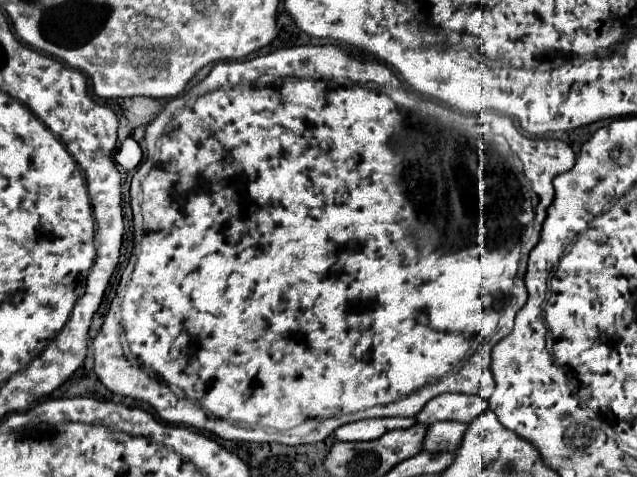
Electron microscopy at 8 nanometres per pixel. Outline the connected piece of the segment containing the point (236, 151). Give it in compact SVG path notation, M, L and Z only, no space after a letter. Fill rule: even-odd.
M295 46L295 48L283 48L283 50L275 50L275 51L273 51L273 52L270 52L270 53L268 53L268 54L265 54L265 55L259 55L259 56L257 56L257 57L255 57L255 58L253 58L253 60L242 60L242 61L223 61L223 62L218 62L218 63L216 63L216 64L215 64L215 65L214 65L214 66L213 66L213 68L212 68L212 70L211 70L211 74L209 74L209 76L207 76L207 78L205 78L205 80L201 80L201 82L199 82L199 84L197 84L197 86L193 86L193 88L191 88L191 90L189 90L189 92L185 92L185 94L183 94L183 96L179 96L179 98L173 98L173 100L171 100L171 102L167 102L167 106L165 106L165 108L163 108L163 110L161 110L161 114L157 114L157 118L155 118L155 120L153 120L153 122L151 122L151 124L149 124L149 126L147 126L147 128L145 128L145 146L147 146L147 152L149 152L149 158L157 158L157 160L155 160L155 166L157 166L157 168L159 168L159 172L163 172L163 174L165 174L165 176L167 176L167 178L163 178L163 182L159 182L159 186L161 186L161 188L157 188L157 190L155 190L155 192L153 192L153 188L151 188L151 186L153 186L153 178L145 178L145 180L143 180L143 172L135 172L135 186L133 186L133 190L135 190L135 200L133 200L133 202L131 202L131 204L133 204L133 210L135 210L135 230L137 230L137 224L139 224L139 220L141 220L141 208L143 208L143 234L141 234L141 236L139 236L139 238L137 238L137 240L139 240L139 242L137 242L137 244L139 244L139 248L135 248L135 247L134 247L134 251L133 251L133 253L132 253L132 255L131 255L131 257L130 257L130 259L129 259L129 263L133 263L133 264L129 264L129 265L128 265L128 266L127 266L127 267L126 267L126 269L125 269L125 271L127 271L127 272L124 272L124 273L126 273L126 274L123 274L123 275L122 275L122 279L121 279L121 281L120 281L120 282L119 282L119 285L118 285L118 287L117 287L117 289L116 289L116 295L115 295L115 300L113 300L113 301L112 301L112 302L111 302L111 308L109 308L109 314L107 314L107 316L105 316L105 322L103 322L103 326L101 326L101 332L99 332L99 334L97 334L97 336L95 336L95 340L93 340L93 358L95 358L95 374L97 374L97 378L99 378L99 380L101 380L101 382L103 382L103 386L107 386L107 388L109 388L109 390L111 390L111 392L113 392L113 394L121 394L121 396L129 396L129 398L135 398L135 400L145 400L145 402L147 402L147 404L151 404L151 406L153 406L153 408L155 408L155 412L157 412L157 414L159 414L159 418L161 418L161 420L163 420L163 422L169 422L169 424L171 424L171 422L173 422L173 424L183 424L183 426L193 426L193 428L197 428L197 430L207 430L207 432L211 432L211 434L217 434L217 436L221 436L221 438L225 438L225 440L243 440L243 442L279 442L279 444L284 444L284 445L289 445L289 446L295 446L295 445L300 445L300 444L307 444L307 443L309 443L309 444L312 444L312 443L316 443L316 442L319 442L319 440L324 440L324 439L326 439L326 438L327 438L327 437L328 437L328 436L330 436L330 435L331 435L331 434L332 434L332 433L333 433L333 432L334 432L334 431L335 431L335 428L337 428L337 426L343 426L343 424L349 424L349 422L355 422L355 420L363 420L363 418L385 418L385 416L415 416L415 414L417 414L417 412L419 412L419 410L421 410L421 408L423 408L423 406L425 406L425 404L427 404L427 402L429 402L429 400L431 400L431 398L435 398L435 396L439 396L439 394L443 394L443 392L467 392L467 394L479 394L479 396L483 396L483 398L485 398L485 400L489 400L489 398L491 398L491 394L493 394L493 390L495 390L495 382L493 382L493 374L491 374L491 350L493 350L493 346L495 346L495 344L497 344L497 342L499 342L499 340L501 340L501 338L505 338L505 336L507 336L507 334L509 334L509 331L510 331L510 333L511 333L511 331L512 331L512 329L513 329L513 326L514 326L514 320L515 320L515 316L516 316L516 314L517 314L517 310L520 310L520 309L521 309L521 308L522 308L522 307L523 307L523 306L524 306L524 305L525 305L525 304L526 304L526 302L527 302L527 299L528 299L528 292L527 292L527 289L526 289L526 286L525 286L525 283L524 283L524 274L525 274L525 273L526 273L526 267L527 267L527 261L528 261L528 257L529 257L529 253L530 253L530 251L531 251L531 249L532 249L532 248L533 248L533 247L534 247L534 246L535 246L535 245L536 245L536 244L537 244L537 242L538 242L538 241L539 241L539 239L528 239L528 240L526 240L526 241L525 241L525 242L519 242L519 238L523 238L523 224L521 224L521 222L519 222L519 218L517 218L517 214L519 214L519 212L521 212L521 204L523 204L523 202L525 202L525 198L527 198L527 192L525 192L525 188L529 188L529 181L530 181L530 180L531 180L531 184L533 184L533 189L532 189L532 192L533 192L533 195L532 195L532 197L531 197L531 202L532 202L532 204L533 204L533 207L534 207L534 210L535 210L535 218L534 218L534 224L536 224L536 225L537 225L537 226L539 226L539 238L540 238L540 232L541 232L541 228L542 228L542 223L543 223L543 221L544 221L544 219L545 219L545 218L546 218L546 216L547 216L547 208L548 208L548 207L549 207L549 206L550 206L550 204L551 204L551 202L552 202L552 201L553 201L553 199L554 199L554 187L553 187L553 184L551 184L551 180L553 180L553 178L555 178L555 176L557 176L557 174L561 174L561 172L567 172L567 170L569 170L569 168L571 168L571 166L575 166L575 158L577 158L577 156L575 156L575 152L573 152L573 150L571 150L571 146L569 146L569 144L565 144L565 142L561 142L561 140L547 140L547 138L527 138L527 136L526 136L526 135L528 135L528 136L529 136L529 135L533 135L533 134L529 134L529 132L525 132L525 130L523 130L523 128L521 128L521 124L519 124L519 120L517 120L517 118L513 118L513 116L507 116L507 114L497 114L497 112L483 112L483 114L463 114L463 112L459 112L459 110L455 110L455 108L451 108L451 104L445 104L445 102L441 102L441 100L435 100L435 98L429 98L429 96L423 96L423 94L419 94L419 92L417 92L417 90L413 90L413 88L411 88L411 86L409 86L409 84L407 84L407 82L405 82L405 80L403 80L403 76L401 76L401 74L399 74L399 72L397 72L397 70L393 70L393 66L387 66L387 64L383 64L383 62L381 62L381 60L375 60L375 58L373 58L373 56L369 56L369 57L371 57L371 58L367 58L367 60L361 60L361 58L355 58L355 56L351 56L351 54L349 54L349 52L345 52L345 50L343 50L343 48L339 48L339 46ZM265 74L267 74L267 76L279 76L279 78L277 78L277 80L275 80L275 82L271 82L271 84L267 84L267 86L257 86L257 84L255 84L255 80L257 80L257 78L259 78L259 76L265 76ZM437 146L479 146L479 148L437 148ZM453 164L459 164L459 168L461 168L461 180L453 180ZM415 240L453 240L453 242L415 242Z

